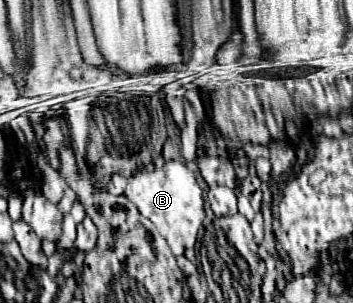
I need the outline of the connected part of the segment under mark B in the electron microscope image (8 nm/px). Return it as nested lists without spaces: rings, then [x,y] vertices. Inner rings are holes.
[[[167,161],[155,171],[141,171],[129,177],[125,197],[147,217],[157,231],[167,239],[173,255],[183,255],[187,247],[193,247],[197,233],[203,227],[205,219],[205,201],[203,191],[195,181],[195,175],[179,161]]]

